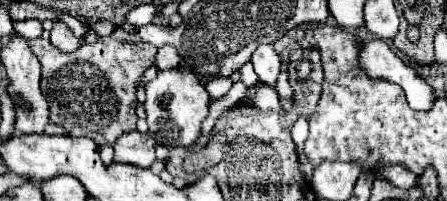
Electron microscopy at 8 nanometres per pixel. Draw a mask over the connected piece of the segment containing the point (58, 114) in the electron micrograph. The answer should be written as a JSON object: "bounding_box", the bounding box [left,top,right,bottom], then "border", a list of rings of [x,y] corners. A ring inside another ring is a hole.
{"bounding_box":[28,27,156,145],"border":[[[116,27],[114,33],[108,37],[100,37],[96,43],[88,45],[82,43],[78,51],[74,53],[62,53],[56,47],[52,47],[46,39],[28,39],[28,45],[32,47],[32,53],[40,59],[42,65],[42,91],[44,97],[50,103],[50,121],[62,125],[70,135],[76,137],[88,137],[96,145],[112,145],[122,133],[136,129],[136,89],[142,83],[142,77],[148,67],[154,65],[156,47],[150,43],[141,41],[134,33],[124,31],[122,27]]]}

